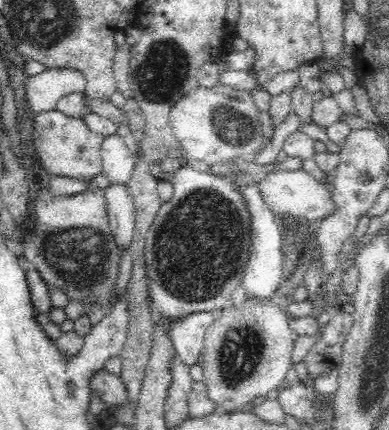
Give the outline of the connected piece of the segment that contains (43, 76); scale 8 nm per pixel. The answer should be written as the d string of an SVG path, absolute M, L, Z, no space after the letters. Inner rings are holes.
M45 69L26 80L25 100L32 112L46 112L55 108L59 98L85 87L85 77L74 70Z

